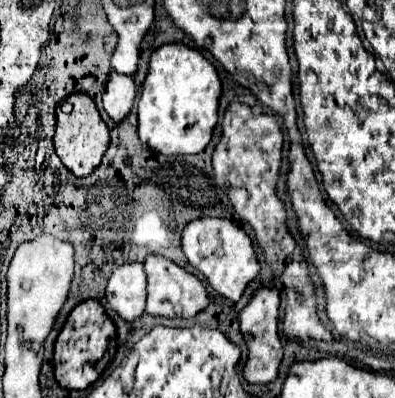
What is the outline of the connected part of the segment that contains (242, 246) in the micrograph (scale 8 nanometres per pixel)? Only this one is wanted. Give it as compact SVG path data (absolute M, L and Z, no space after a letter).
M199 218L183 230L183 252L193 268L197 268L207 282L223 298L237 302L247 284L259 274L259 260L247 232L227 218Z

